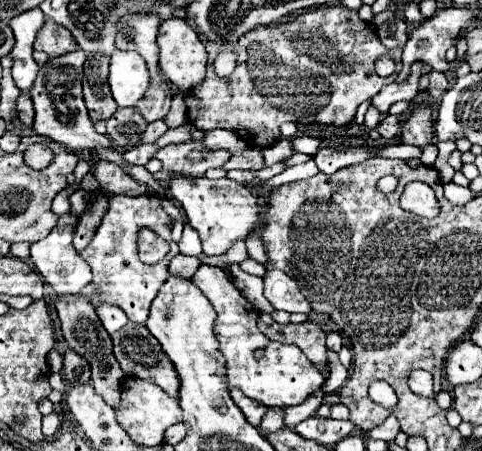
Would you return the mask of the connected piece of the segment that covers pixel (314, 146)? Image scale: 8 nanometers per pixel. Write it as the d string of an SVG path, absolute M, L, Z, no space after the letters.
M301 135L301 137L295 137L295 149L299 153L307 153L307 155L315 155L321 147L321 139L319 137L309 137L309 135Z

